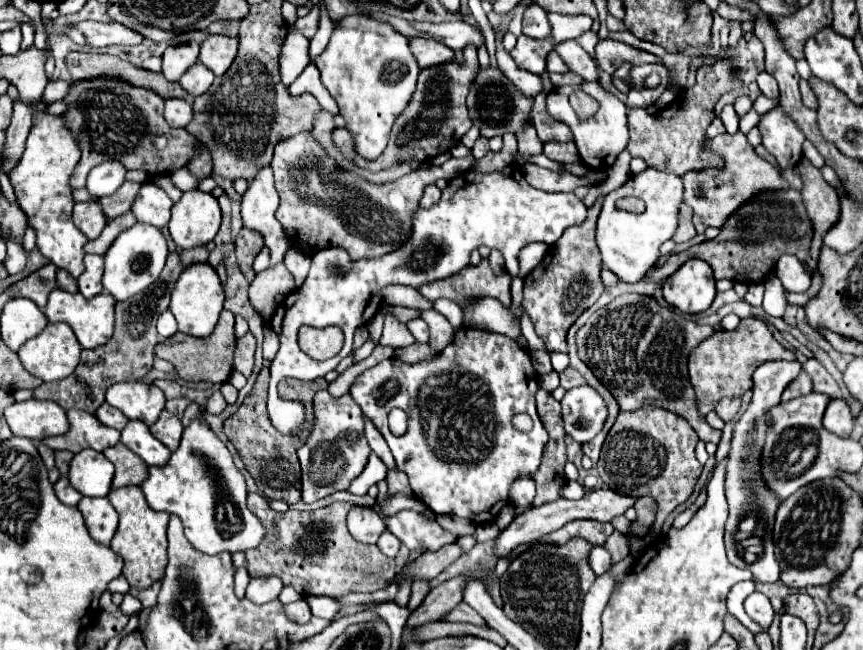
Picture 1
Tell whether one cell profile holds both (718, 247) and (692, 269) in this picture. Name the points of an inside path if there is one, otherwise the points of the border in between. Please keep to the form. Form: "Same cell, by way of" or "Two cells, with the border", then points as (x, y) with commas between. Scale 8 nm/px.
Two cells, with the border (663, 281), (664, 279), (667, 279), (669, 276), (672, 276), (687, 260), (693, 258), (701, 259), (707, 262), (707, 264), (711, 266), (716, 280)

